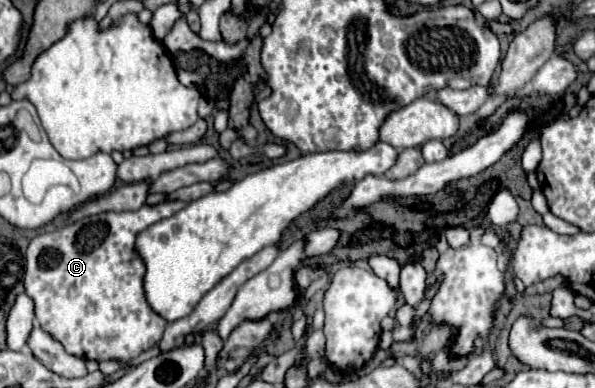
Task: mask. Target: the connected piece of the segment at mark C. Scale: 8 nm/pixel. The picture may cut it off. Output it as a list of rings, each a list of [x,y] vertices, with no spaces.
[[[163,201],[159,205],[143,205],[139,211],[123,213],[99,213],[83,217],[75,223],[69,223],[57,231],[39,233],[31,239],[27,247],[27,265],[25,265],[25,293],[35,303],[35,319],[39,325],[55,337],[67,353],[81,359],[109,361],[115,359],[121,363],[121,369],[127,369],[127,361],[135,359],[143,351],[159,345],[159,339],[165,331],[165,319],[151,311],[143,293],[143,261],[135,255],[137,233],[157,223],[159,219],[171,217],[173,213],[187,207],[185,201]]]

